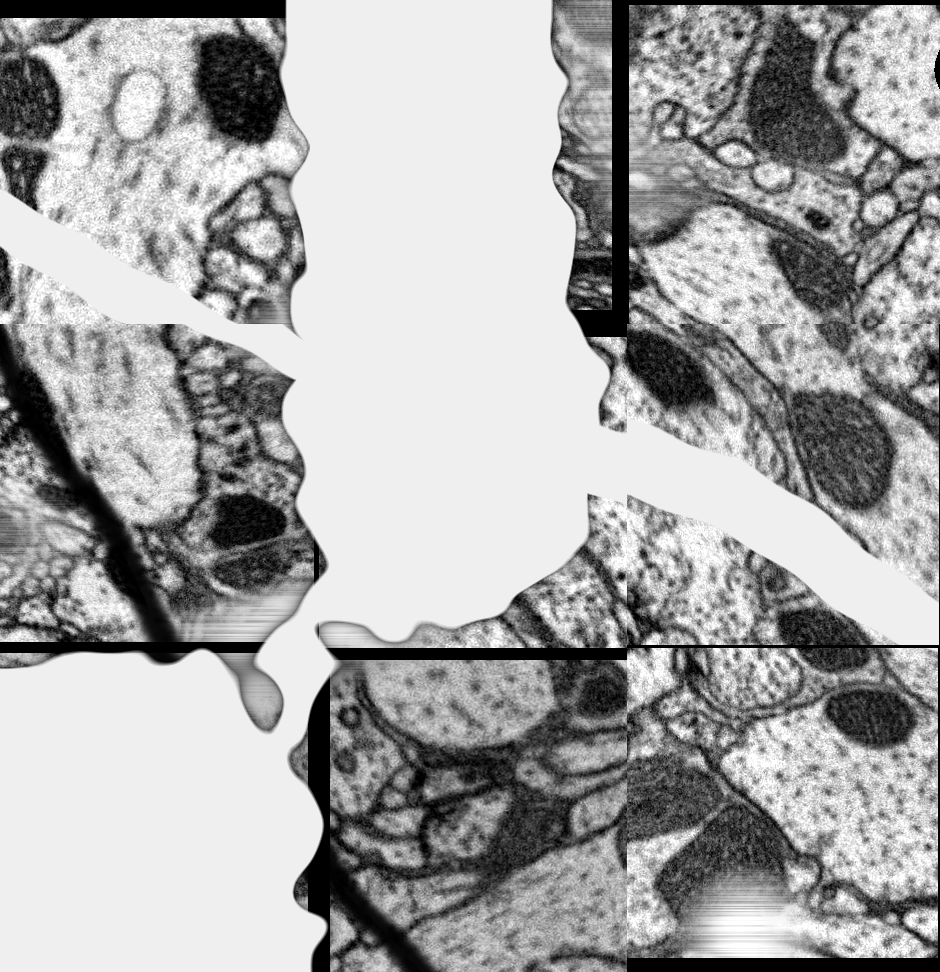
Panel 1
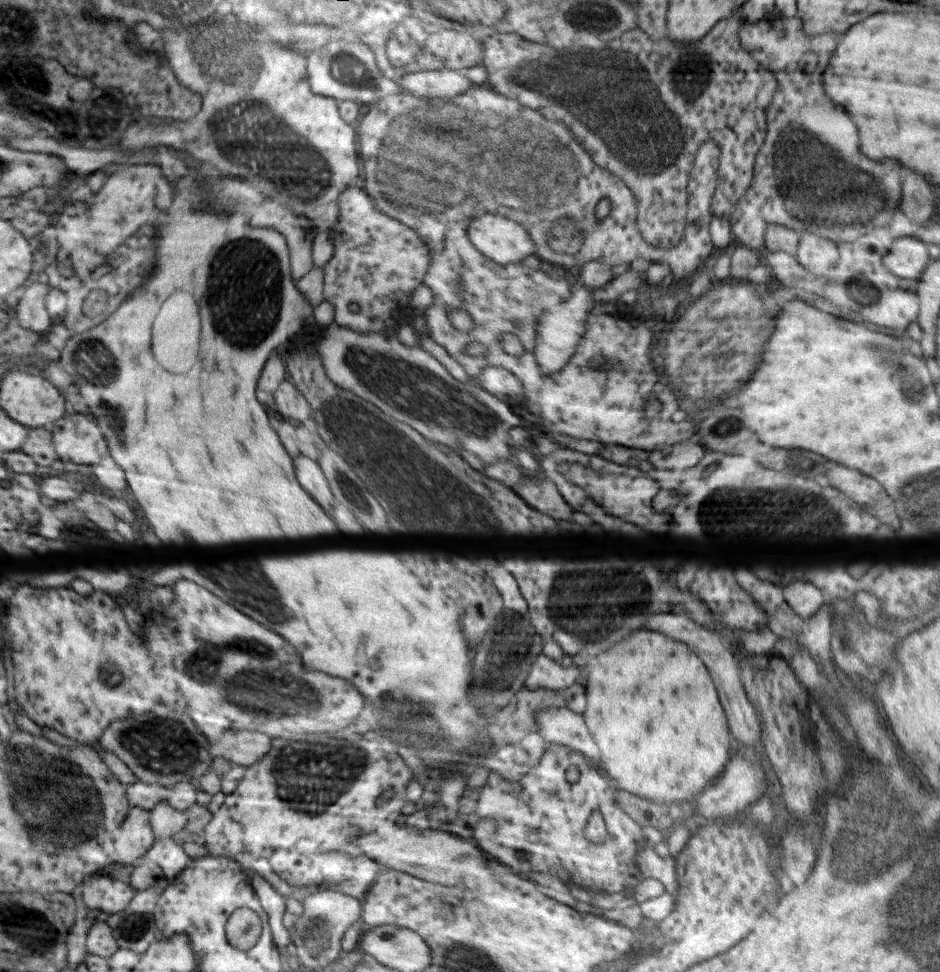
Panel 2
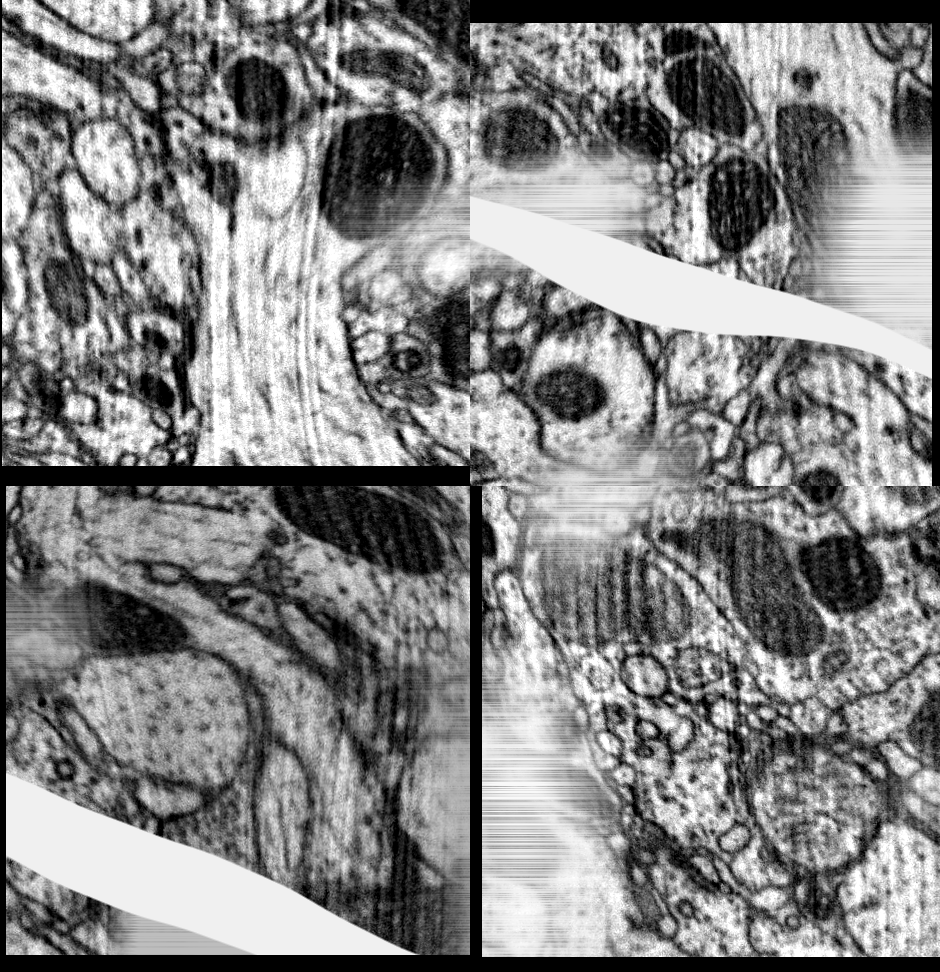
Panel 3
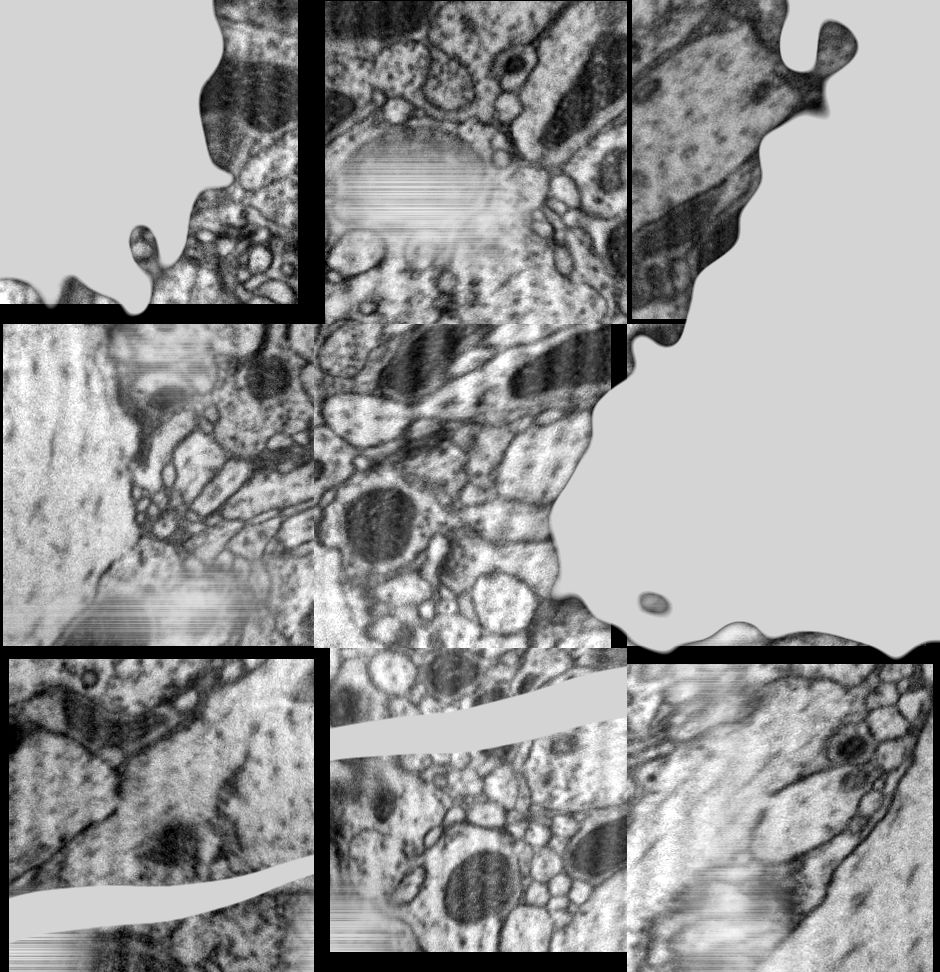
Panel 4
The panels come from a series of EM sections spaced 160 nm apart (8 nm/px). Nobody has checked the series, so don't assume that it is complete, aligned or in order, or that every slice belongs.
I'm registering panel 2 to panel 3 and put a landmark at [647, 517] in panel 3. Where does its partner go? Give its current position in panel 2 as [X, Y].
[494, 83]

